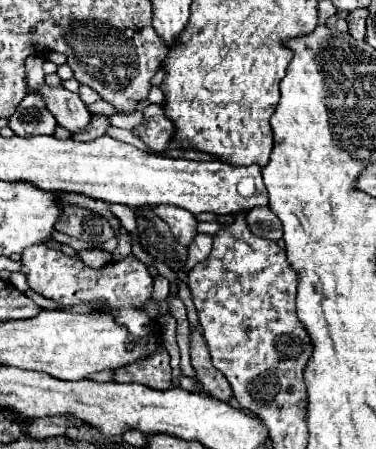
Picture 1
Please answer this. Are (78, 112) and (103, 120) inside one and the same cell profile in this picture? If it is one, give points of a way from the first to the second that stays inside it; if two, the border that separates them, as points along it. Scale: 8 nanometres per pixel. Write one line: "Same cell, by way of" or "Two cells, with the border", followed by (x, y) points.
Two cells, with the border (71, 134), (83, 132), (87, 128), (89, 128), (91, 118), (93, 116)

